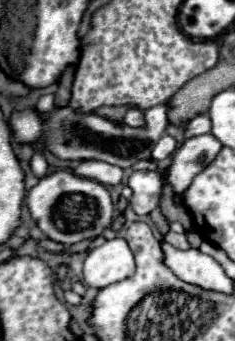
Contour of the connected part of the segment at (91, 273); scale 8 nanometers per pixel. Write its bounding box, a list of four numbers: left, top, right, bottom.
[85,238,135,288]

